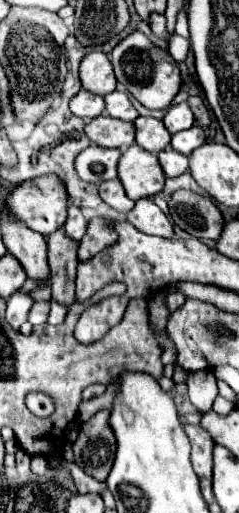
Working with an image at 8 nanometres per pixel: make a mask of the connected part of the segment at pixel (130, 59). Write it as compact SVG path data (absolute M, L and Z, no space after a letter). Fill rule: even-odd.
M133 32L125 36L111 52L111 64L115 68L117 82L125 86L125 90L135 96L145 108L163 110L169 108L171 100L177 96L181 88L181 72L177 62L169 56L169 52L155 46L143 32Z

